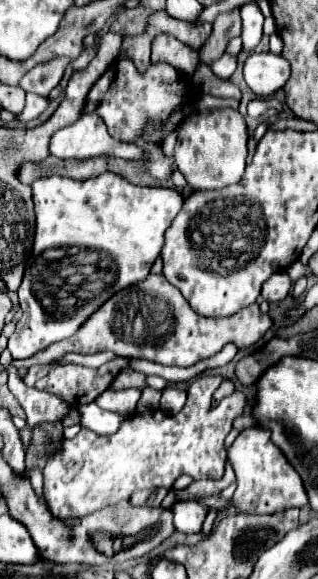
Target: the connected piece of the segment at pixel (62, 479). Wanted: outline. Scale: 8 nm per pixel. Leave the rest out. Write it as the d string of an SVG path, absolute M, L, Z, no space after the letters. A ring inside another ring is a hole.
M201 375L197 381L193 381L187 389L187 405L177 415L169 415L161 409L157 409L155 413L147 411L143 415L135 415L123 421L119 431L113 435L97 435L91 429L81 429L75 439L63 439L55 443L53 455L47 459L47 465L43 469L45 499L51 515L59 519L87 517L103 507L115 505L119 501L129 501L133 491L145 487L171 487L175 479L183 473L191 475L193 479L221 479L227 463L227 451L223 447L223 441L231 431L233 419L239 417L245 407L245 395L239 391L225 397L217 407L211 407L211 397L221 381L221 375ZM59 445L63 445L63 453L57 451Z

